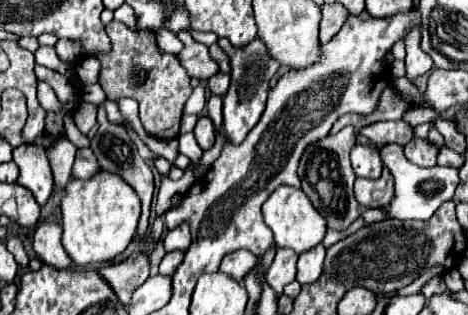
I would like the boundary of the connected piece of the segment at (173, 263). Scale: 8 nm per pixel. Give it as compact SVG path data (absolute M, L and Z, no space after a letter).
M181 250L167 252L165 258L161 260L159 274L163 274L163 276L173 276L173 274L175 274L175 268L179 268L179 264L183 262L183 256L185 256L185 252L181 252Z

